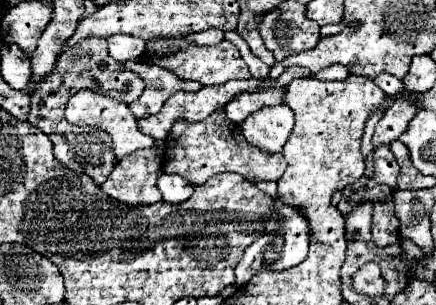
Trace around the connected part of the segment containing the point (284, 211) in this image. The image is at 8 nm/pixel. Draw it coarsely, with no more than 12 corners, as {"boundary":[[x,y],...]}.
{"boundary":[[276,204],[278,230],[236,264],[234,285],[262,268],[288,270],[308,254],[308,220]]}

